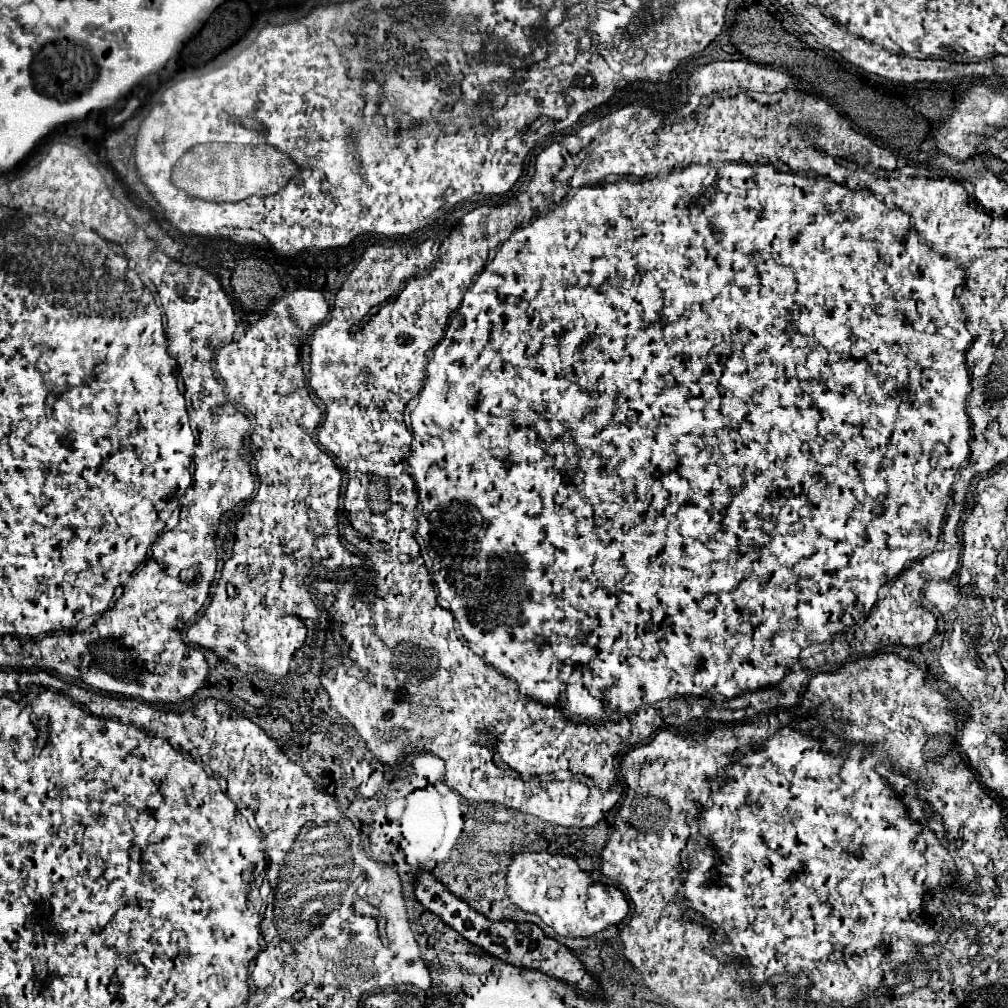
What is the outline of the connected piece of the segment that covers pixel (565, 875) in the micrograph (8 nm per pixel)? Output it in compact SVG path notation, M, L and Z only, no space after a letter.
M547 852L517 854L507 866L505 880L509 900L523 912L537 914L559 936L593 936L619 924L629 912L629 904L619 888L593 888L595 880L565 856L551 856Z

